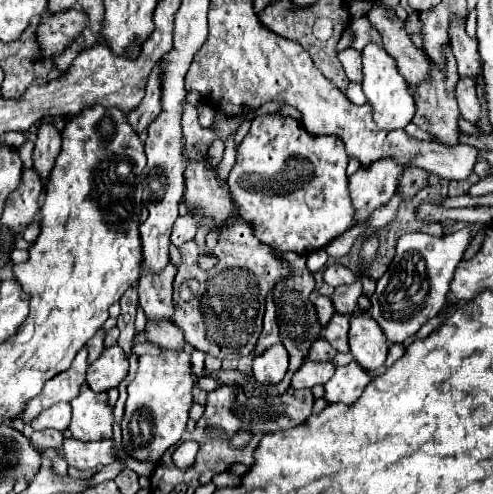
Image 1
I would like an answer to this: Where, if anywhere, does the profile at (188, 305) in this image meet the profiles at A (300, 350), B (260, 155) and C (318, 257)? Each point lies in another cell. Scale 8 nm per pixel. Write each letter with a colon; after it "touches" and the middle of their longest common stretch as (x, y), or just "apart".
A: touches (287, 275)
B: touches (257, 237)
C: apart

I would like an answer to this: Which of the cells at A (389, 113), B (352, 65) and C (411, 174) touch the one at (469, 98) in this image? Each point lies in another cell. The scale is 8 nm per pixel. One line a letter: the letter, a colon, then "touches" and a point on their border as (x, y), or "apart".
A: apart
B: apart
C: apart

